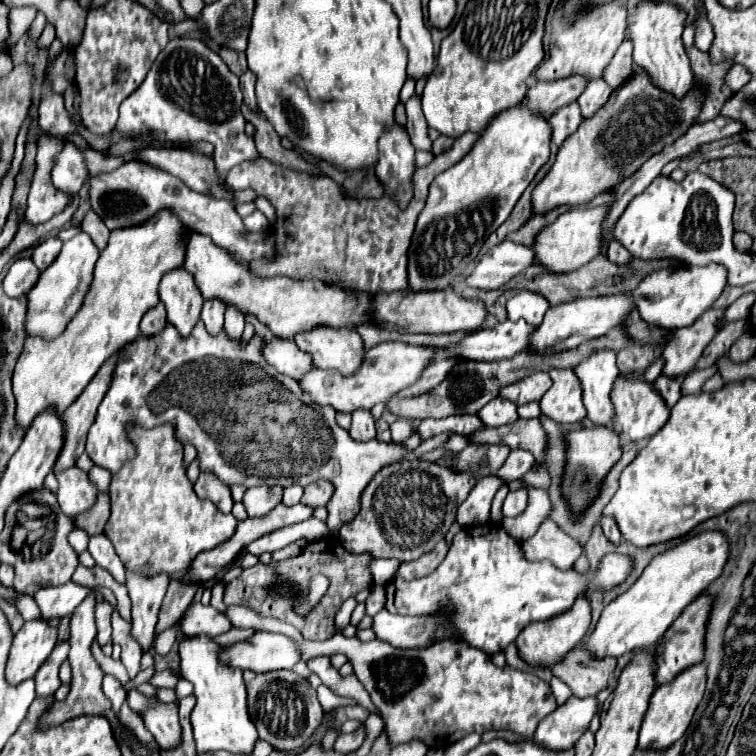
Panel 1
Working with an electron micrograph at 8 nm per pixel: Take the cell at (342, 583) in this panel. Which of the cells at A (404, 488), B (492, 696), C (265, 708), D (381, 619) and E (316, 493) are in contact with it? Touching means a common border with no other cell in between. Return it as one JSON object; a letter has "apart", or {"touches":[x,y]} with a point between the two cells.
{"A":{"touches":[353,552]},"B":{"touches":[281,621]},"C":"apart","D":"apart","E":"apart"}

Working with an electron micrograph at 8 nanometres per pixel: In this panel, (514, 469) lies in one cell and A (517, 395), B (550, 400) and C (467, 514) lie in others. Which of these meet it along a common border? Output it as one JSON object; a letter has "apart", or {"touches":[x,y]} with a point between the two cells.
{"A":"apart","B":"apart","C":{"touches":[502,478]}}

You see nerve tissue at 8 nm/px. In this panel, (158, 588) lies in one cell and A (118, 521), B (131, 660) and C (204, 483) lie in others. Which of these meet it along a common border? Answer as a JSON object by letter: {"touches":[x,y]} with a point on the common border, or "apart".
{"A":{"touches":[149,575]},"B":{"touches":[136,642]},"C":"apart"}

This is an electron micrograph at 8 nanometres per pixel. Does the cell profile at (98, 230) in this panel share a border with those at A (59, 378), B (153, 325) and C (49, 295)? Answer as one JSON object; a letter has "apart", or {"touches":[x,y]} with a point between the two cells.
{"A":{"touches":[107,242]},"B":"apart","C":{"touches":[91,240]}}

